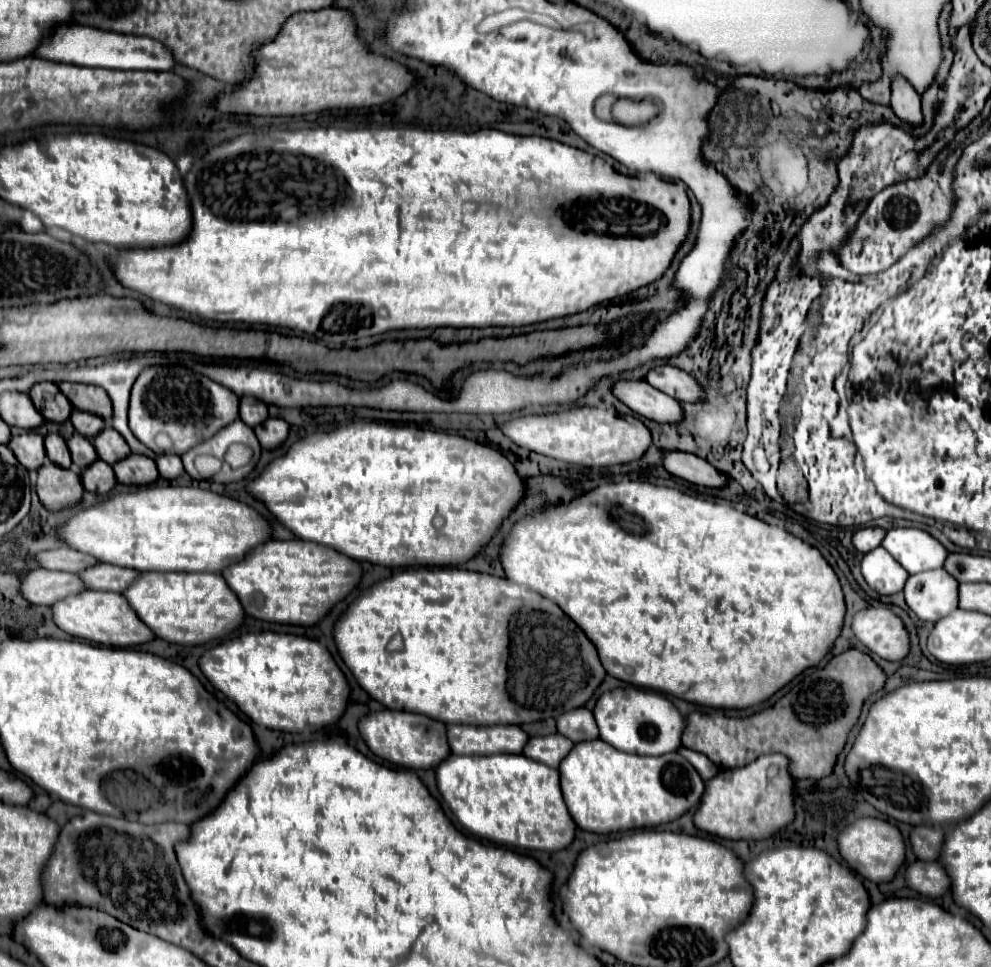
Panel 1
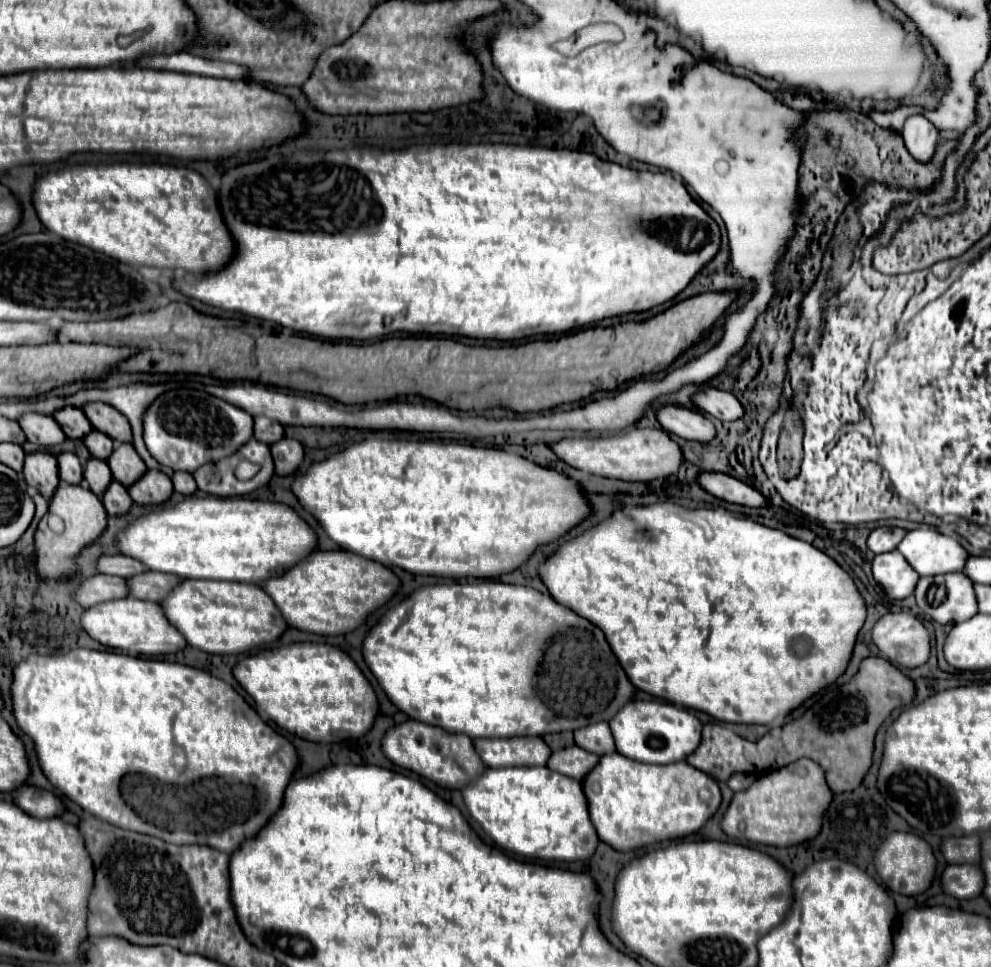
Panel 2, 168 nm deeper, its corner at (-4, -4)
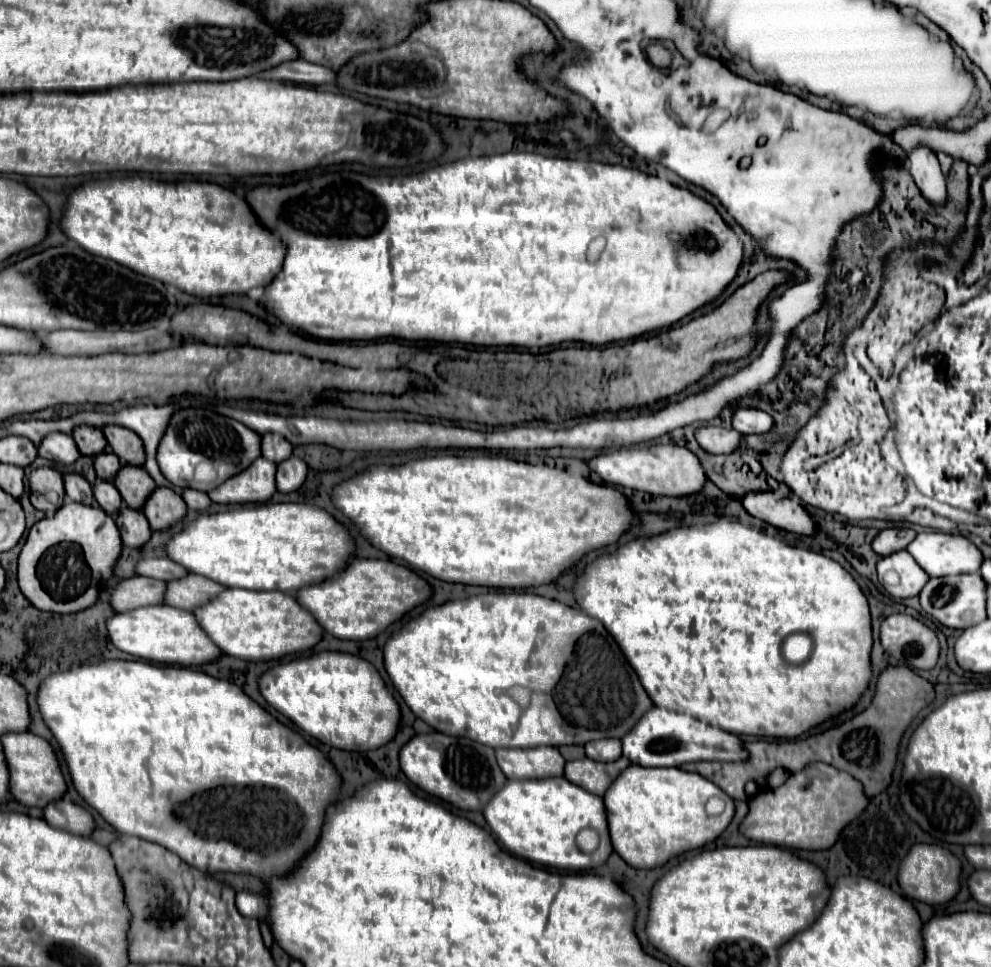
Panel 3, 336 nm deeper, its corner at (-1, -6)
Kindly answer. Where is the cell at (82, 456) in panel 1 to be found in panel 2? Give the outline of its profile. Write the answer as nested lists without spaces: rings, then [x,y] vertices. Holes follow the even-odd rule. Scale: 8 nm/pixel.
[[[91,459],[85,463],[83,467],[83,477],[85,477],[85,485],[97,495],[101,497],[107,489],[107,485],[113,481],[113,475],[111,475],[111,469],[105,461],[101,459]]]

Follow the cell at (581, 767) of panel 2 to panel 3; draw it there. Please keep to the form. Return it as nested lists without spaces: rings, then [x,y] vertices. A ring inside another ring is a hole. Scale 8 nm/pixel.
[[[584,757],[584,759],[566,761],[564,777],[570,783],[574,783],[594,795],[604,795],[604,791],[612,783],[612,779],[628,765],[630,765],[628,759],[624,759],[624,757],[620,757],[618,761],[612,761],[612,763],[598,763],[598,761]]]

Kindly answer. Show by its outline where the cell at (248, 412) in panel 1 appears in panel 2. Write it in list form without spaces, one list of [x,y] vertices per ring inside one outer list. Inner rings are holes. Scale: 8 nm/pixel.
[[[257,421],[257,425],[255,425],[255,439],[263,441],[265,445],[273,445],[275,441],[281,441],[285,437],[285,431],[283,431],[283,427],[279,423],[269,423],[267,421],[267,425],[263,429],[261,427],[263,427],[263,423]]]

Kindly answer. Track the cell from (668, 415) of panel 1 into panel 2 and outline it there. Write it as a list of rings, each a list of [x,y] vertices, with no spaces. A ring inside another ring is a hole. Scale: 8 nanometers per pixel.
[[[665,405],[659,409],[657,417],[663,429],[677,437],[699,441],[699,443],[709,443],[715,439],[715,425],[691,409]]]

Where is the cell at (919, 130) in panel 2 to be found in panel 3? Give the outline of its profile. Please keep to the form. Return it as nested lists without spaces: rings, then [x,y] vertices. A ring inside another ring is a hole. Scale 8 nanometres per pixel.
[[[916,145],[908,153],[906,161],[908,161],[908,171],[914,177],[922,195],[932,199],[932,203],[944,203],[946,183],[936,153],[926,145]]]

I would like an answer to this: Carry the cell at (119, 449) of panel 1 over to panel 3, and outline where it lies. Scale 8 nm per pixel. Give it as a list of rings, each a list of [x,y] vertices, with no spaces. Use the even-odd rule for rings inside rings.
[[[122,465],[122,469],[114,477],[114,485],[120,491],[124,503],[136,509],[140,509],[140,503],[144,503],[144,499],[156,487],[144,467],[138,465]]]

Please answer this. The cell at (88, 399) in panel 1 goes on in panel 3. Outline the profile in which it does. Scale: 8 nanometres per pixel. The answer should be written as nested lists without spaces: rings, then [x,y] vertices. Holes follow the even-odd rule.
[[[106,425],[102,433],[110,445],[110,449],[118,455],[118,459],[126,465],[142,465],[144,463],[144,447],[142,439],[134,435],[134,431],[124,429],[120,425]]]

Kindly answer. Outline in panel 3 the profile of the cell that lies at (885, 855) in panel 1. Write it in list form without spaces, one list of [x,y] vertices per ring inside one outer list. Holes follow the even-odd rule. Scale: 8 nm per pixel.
[[[928,843],[912,845],[898,867],[898,883],[902,891],[910,899],[928,905],[950,901],[958,891],[958,875],[960,875],[960,861],[948,849],[938,845],[928,845]]]

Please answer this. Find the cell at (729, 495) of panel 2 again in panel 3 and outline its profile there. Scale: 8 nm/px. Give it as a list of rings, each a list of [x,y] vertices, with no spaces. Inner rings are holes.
[[[748,491],[740,501],[750,515],[778,529],[800,535],[814,533],[814,521],[794,497],[782,497],[774,491]]]

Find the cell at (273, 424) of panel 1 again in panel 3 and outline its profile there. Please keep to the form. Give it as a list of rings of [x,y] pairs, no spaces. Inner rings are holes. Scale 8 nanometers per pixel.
[[[288,457],[286,461],[278,463],[278,473],[276,473],[276,487],[282,493],[296,491],[304,479],[306,479],[308,465],[300,457]]]

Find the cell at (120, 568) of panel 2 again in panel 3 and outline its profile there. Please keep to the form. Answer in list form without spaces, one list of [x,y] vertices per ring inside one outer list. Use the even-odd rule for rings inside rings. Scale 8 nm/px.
[[[156,557],[156,559],[140,559],[136,563],[136,575],[142,577],[152,577],[152,579],[180,579],[184,575],[188,575],[184,571],[184,567],[176,567],[176,563],[168,563],[168,559],[164,557]]]

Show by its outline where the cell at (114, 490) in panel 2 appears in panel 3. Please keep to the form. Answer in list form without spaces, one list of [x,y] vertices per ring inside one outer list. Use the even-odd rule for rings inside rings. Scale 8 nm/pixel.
[[[122,507],[116,513],[116,525],[124,545],[128,547],[140,547],[150,539],[150,525],[144,519],[144,513],[138,509]]]

